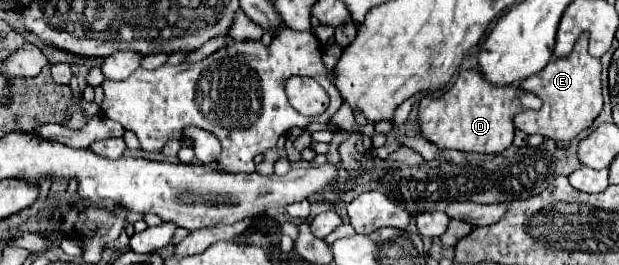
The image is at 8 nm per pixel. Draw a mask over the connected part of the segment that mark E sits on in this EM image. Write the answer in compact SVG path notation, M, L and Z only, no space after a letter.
M584 32L570 56L552 58L546 68L520 82L520 88L534 92L542 100L538 112L522 112L514 118L514 126L524 134L540 134L552 140L572 140L582 130L590 128L596 116L602 112L602 86L600 86L600 60L588 54L588 32Z

